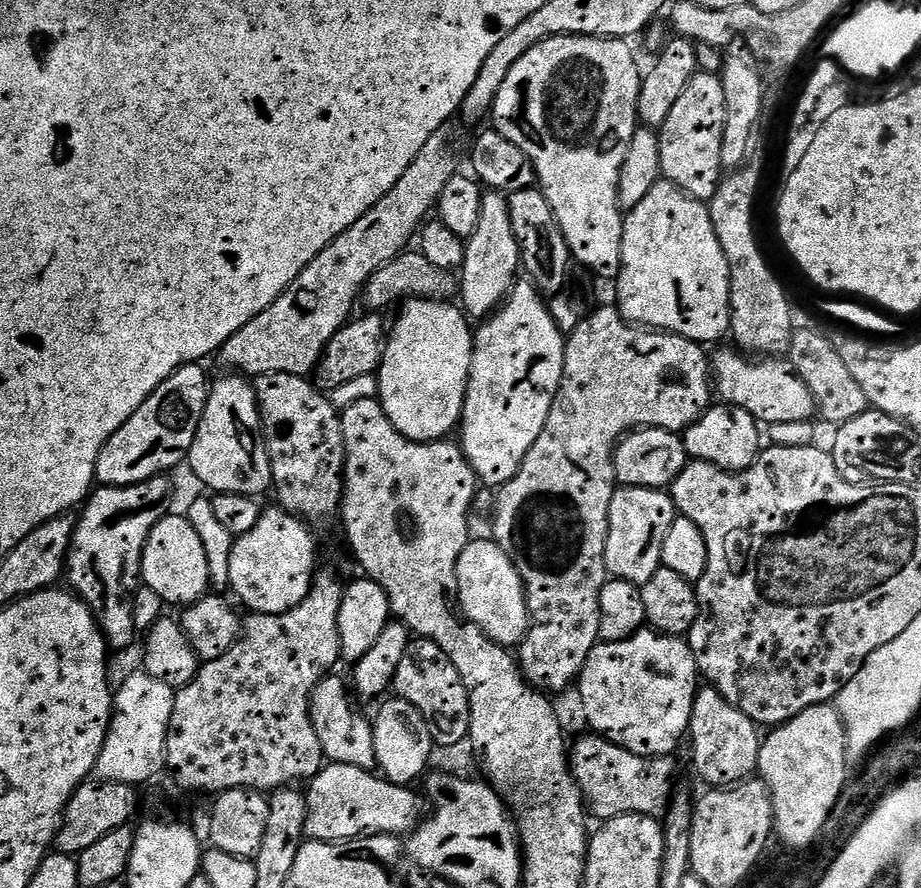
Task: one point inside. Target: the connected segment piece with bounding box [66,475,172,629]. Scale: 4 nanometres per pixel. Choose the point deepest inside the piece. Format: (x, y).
(110, 535)

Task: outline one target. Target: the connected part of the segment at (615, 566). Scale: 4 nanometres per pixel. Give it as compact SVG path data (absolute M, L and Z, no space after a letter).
M617 487L610 502L606 534L606 566L609 577L643 585L660 569L662 542L676 521L676 503L667 491L658 488Z

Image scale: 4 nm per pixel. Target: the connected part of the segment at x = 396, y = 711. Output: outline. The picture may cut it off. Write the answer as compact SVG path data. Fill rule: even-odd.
M397 696L391 699L385 699L382 702L385 703L379 708L372 720L374 760L375 763L378 762L381 768L379 771L383 777L391 781L392 784L412 786L415 785L416 779L419 781L429 771L428 759L432 756L432 748L434 749L432 729L428 726L427 718L410 702Z

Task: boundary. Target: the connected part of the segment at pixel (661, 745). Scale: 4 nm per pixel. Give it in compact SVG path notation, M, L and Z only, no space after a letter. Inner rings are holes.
M641 630L636 632L628 640L619 640L618 642L597 643L594 650L590 650L590 658L586 658L584 668L578 677L578 689L580 688L580 704L584 707L584 716L588 719L588 724L593 733L605 736L610 742L622 746L639 756L672 756L675 748L679 746L680 739L687 737L690 732L692 722L692 711L698 691L698 673L696 671L696 659L692 653L692 647L688 645L687 639L682 636L668 636L664 632L655 630Z

